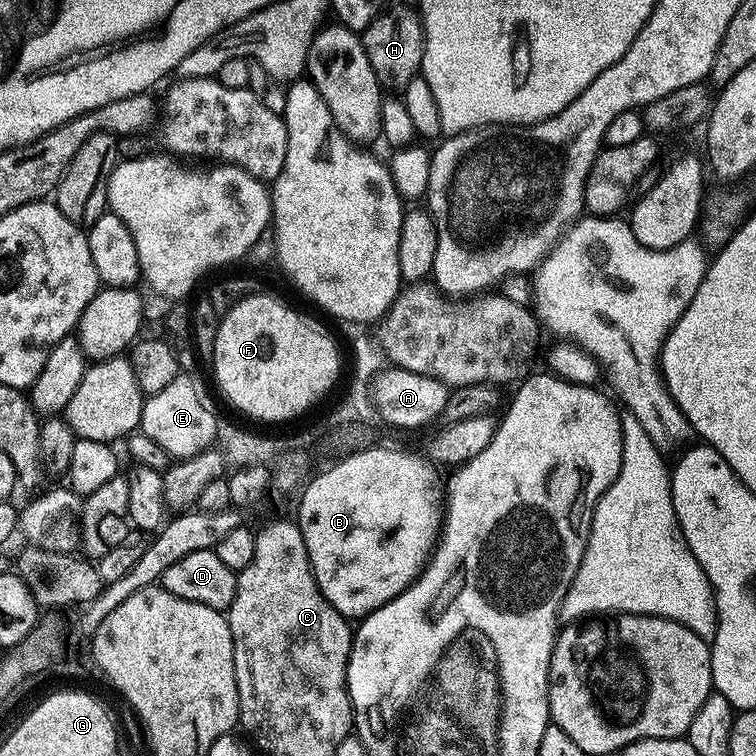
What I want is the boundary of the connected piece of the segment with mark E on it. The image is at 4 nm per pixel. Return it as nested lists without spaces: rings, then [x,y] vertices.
[[[181,374],[174,378],[174,382],[170,382],[170,386],[145,399],[139,431],[144,432],[146,438],[158,442],[158,446],[162,446],[162,450],[166,450],[177,461],[182,461],[200,452],[207,452],[215,442],[221,423],[221,417],[216,417],[216,404],[207,386],[196,376]]]

